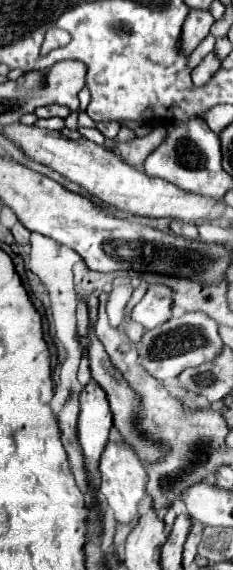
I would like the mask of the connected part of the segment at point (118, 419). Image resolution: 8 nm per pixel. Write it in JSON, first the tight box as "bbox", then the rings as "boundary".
{"bbox":[78,301,162,463],"boundary":[[[80,301],[78,303],[78,333],[82,339],[86,339],[86,347],[88,347],[88,355],[90,355],[90,369],[92,369],[92,379],[106,391],[108,401],[110,401],[110,409],[114,415],[114,427],[120,431],[122,439],[132,445],[138,453],[138,457],[142,459],[142,463],[154,463],[154,459],[158,459],[158,455],[162,455],[162,447],[154,447],[154,443],[146,443],[146,439],[142,439],[142,435],[138,435],[138,431],[134,431],[134,407],[138,407],[138,397],[134,395],[134,391],[130,391],[130,385],[126,383],[126,379],[122,379],[122,373],[110,363],[110,357],[106,355],[102,343],[92,335],[90,327],[88,327],[88,311],[86,311],[86,303]]]}

